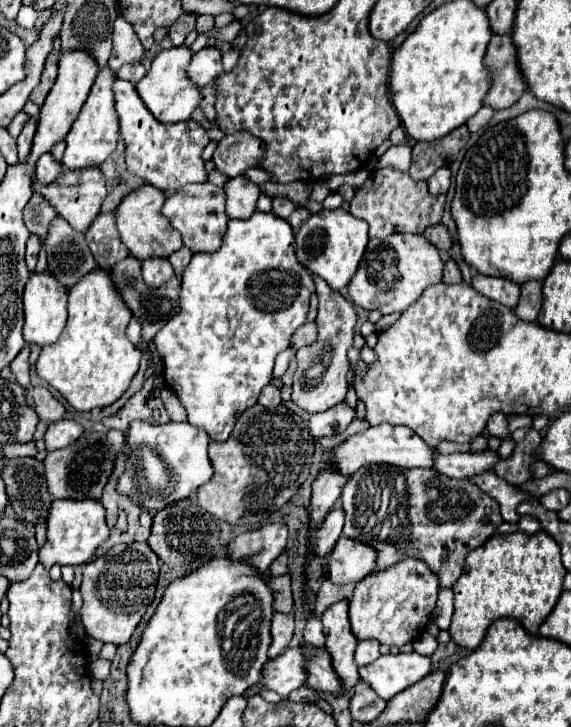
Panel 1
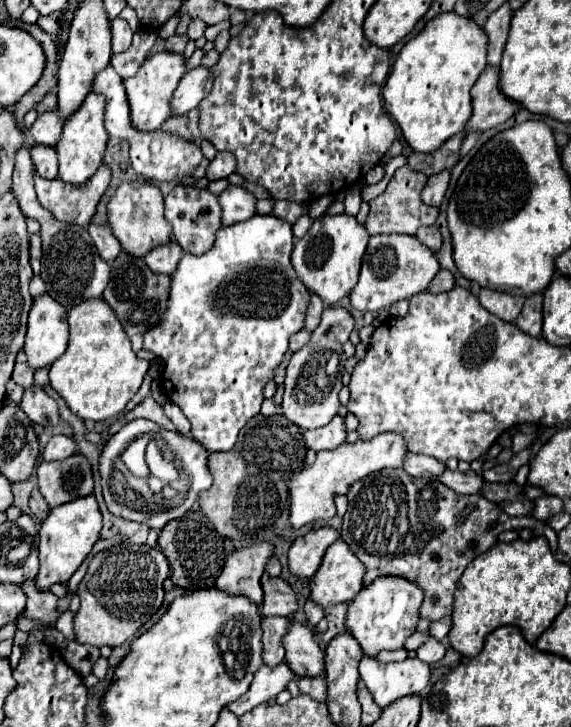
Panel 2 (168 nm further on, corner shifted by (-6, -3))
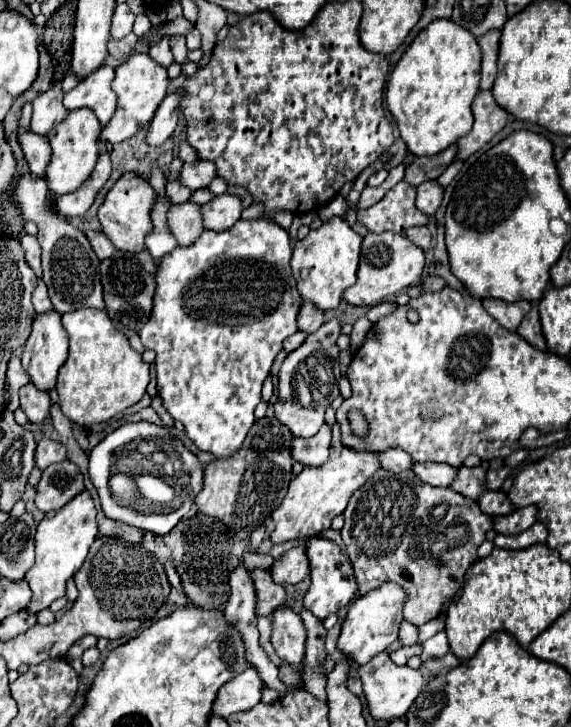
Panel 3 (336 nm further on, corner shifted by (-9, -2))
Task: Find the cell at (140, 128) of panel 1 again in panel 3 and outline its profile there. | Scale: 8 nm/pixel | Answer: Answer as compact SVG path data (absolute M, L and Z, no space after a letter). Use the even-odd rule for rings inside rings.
M99 67L97 71L89 73L85 79L79 81L77 87L65 93L63 105L69 111L89 107L101 125L109 123L113 111L117 109L117 95L111 91L113 81L113 67Z

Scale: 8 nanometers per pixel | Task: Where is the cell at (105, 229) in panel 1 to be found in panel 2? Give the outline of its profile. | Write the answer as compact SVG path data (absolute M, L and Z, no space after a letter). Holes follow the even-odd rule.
M90 224L88 226L88 232L98 248L98 254L106 260L106 262L114 262L118 258L118 254L122 252L120 248L120 242L116 240L116 236L112 234L110 226L96 226L96 224Z

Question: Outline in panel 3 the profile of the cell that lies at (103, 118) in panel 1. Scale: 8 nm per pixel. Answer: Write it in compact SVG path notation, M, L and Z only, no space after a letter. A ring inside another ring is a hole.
M69 111L67 117L55 125L49 133L49 145L51 145L51 161L47 165L45 171L45 179L47 179L47 189L51 195L59 197L65 193L71 193L75 189L79 189L85 179L91 175L95 163L97 163L97 135L101 133L101 125L97 123L97 117L93 115L93 111Z

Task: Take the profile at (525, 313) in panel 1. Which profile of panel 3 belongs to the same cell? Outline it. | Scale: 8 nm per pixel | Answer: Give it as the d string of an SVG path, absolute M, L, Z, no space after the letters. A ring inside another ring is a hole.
M533 307L533 311L529 311L529 315L525 315L525 319L521 321L521 327L517 329L517 333L519 333L527 343L531 343L535 349L547 351L545 339L543 339L543 335L541 335L541 321L539 321L539 315L537 315L537 307Z

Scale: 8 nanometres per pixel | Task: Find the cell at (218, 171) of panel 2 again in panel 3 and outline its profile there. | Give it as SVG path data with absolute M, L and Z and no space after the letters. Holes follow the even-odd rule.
M195 161L195 163L185 163L179 173L179 183L185 185L191 191L197 191L201 187L207 187L215 177L215 167L209 161Z

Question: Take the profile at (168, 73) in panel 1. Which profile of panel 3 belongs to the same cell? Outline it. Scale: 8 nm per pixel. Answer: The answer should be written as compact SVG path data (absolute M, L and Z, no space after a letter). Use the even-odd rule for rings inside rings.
M133 53L127 61L117 65L115 79L111 85L117 95L117 109L115 109L111 121L101 129L99 141L121 143L121 141L133 137L139 129L145 129L151 123L159 103L165 99L167 85L169 85L167 69L161 67L159 63L155 63L147 53Z

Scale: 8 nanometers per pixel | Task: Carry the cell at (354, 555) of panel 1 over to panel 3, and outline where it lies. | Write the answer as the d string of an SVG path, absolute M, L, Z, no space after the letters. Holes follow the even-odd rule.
M313 537L307 541L305 549L307 549L309 567L311 567L311 587L305 593L303 607L309 609L319 621L325 621L329 615L349 605L349 601L353 599L357 591L357 583L353 579L353 569L351 569L349 559L341 553L341 549L333 541L323 539L323 537Z

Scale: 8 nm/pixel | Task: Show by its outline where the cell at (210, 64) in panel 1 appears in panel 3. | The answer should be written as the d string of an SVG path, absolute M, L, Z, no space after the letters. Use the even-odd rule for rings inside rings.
M181 93L167 95L167 97L161 101L161 107L159 107L157 113L153 115L153 119L151 119L149 127L147 127L147 135L145 135L145 141L147 141L151 147L161 147L161 145L171 137L171 133L175 131L175 127L177 127L177 117L179 117L179 113L181 113L179 101L181 101Z

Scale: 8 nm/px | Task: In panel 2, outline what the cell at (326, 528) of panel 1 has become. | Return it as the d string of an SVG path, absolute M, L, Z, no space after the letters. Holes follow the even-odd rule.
M332 526L314 528L308 534L296 538L292 542L292 550L288 552L288 568L296 576L312 578L322 564L322 556L328 546L340 538L340 532Z

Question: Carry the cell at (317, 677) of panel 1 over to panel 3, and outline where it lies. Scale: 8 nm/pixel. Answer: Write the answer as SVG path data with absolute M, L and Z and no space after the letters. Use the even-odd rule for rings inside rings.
M279 607L271 615L273 629L271 629L271 643L277 651L277 655L285 661L297 667L301 659L305 657L305 627L297 613L293 613L287 607Z

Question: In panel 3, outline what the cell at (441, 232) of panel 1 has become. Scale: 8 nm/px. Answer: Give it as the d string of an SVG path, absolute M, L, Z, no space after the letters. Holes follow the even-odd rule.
M409 227L409 229L405 231L405 237L407 237L413 245L421 247L423 251L427 251L429 245L431 245L431 233L429 233L427 227Z

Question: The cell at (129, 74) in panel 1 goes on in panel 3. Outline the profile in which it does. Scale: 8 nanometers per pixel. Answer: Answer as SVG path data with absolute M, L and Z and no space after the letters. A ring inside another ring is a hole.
M129 33L123 39L109 39L109 43L107 43L109 55L117 61L125 61L133 53L137 41L139 41L139 37L135 33Z

